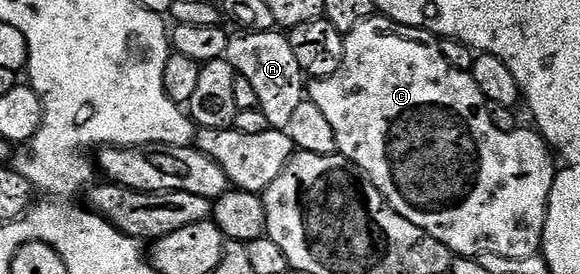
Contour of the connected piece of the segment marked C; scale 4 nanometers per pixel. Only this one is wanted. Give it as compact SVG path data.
M376 16L357 24L357 28L353 28L345 35L343 43L345 56L341 60L341 68L337 68L333 76L314 79L309 86L309 100L317 104L317 108L321 108L321 113L329 119L329 125L333 127L333 132L337 136L338 153L344 154L349 161L357 164L362 174L373 180L377 192L381 192L387 203L398 214L405 216L409 224L429 232L433 240L441 240L441 244L445 244L445 248L449 248L452 255L464 258L487 256L483 254L496 254L499 258L531 258L534 254L538 255L543 244L549 192L553 188L553 180L557 173L556 155L543 135L531 128L501 132L501 128L493 124L489 103L481 88L477 88L468 71L453 68L453 64L445 60L439 47L440 39L427 30L394 22L392 18L386 16Z

